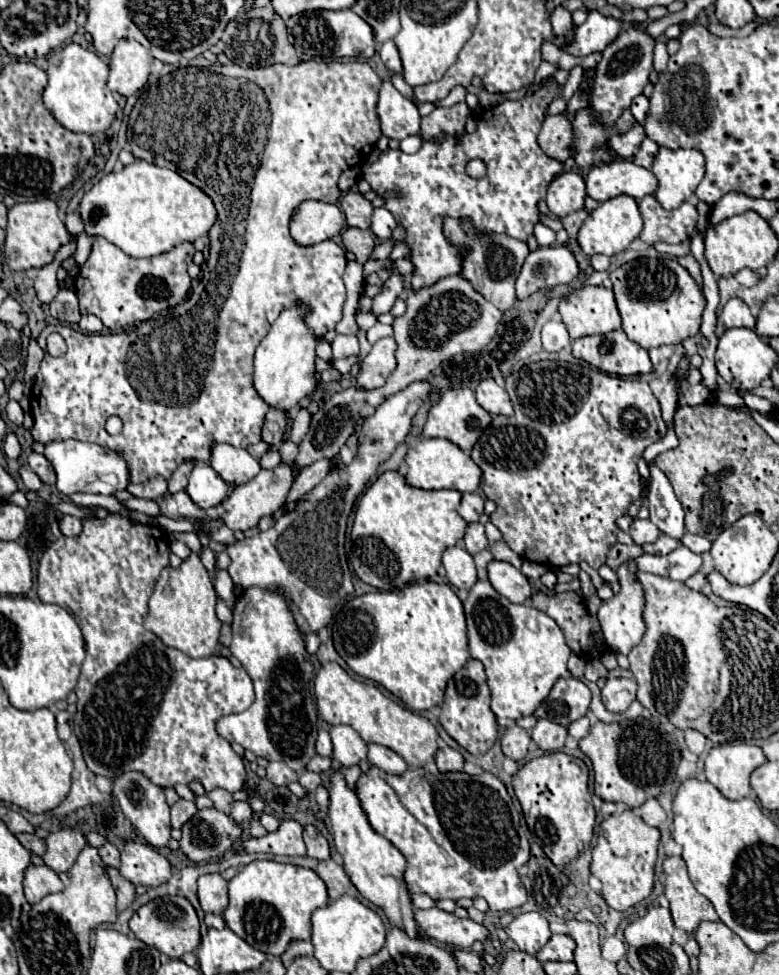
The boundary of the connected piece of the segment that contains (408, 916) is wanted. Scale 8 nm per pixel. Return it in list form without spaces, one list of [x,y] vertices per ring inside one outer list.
[[[342,769],[332,771],[328,791],[330,791],[328,815],[332,819],[332,837],[334,837],[334,845],[336,845],[338,853],[344,859],[344,869],[346,869],[348,877],[352,879],[352,883],[356,885],[356,889],[360,891],[362,897],[366,897],[368,901],[372,901],[374,905],[384,909],[384,913],[388,915],[392,925],[404,929],[410,937],[418,937],[420,931],[418,931],[418,925],[412,915],[414,909],[408,899],[408,889],[402,881],[402,873],[406,867],[404,855],[388,839],[384,839],[380,833],[376,833],[372,829],[372,825],[362,809],[362,803],[358,799],[358,793],[356,793],[356,789],[346,785]]]

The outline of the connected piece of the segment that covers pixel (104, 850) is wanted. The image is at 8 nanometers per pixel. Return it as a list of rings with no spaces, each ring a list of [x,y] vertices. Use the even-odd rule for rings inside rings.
[[[104,843],[100,849],[98,849],[102,861],[106,867],[118,867],[120,865],[120,851],[112,845],[112,843]]]

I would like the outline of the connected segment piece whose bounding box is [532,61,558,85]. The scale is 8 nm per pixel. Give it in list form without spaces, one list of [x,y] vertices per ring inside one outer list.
[[[542,61],[542,65],[538,67],[538,71],[536,71],[536,75],[534,75],[532,85],[538,85],[538,81],[542,81],[542,79],[548,77],[548,75],[554,75],[556,71],[558,71],[556,65],[552,65],[552,63],[548,63],[548,61]]]

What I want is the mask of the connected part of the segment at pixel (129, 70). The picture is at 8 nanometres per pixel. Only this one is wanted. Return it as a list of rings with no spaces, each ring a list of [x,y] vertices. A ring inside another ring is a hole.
[[[120,39],[110,57],[108,87],[124,97],[130,97],[146,87],[152,53],[134,39]]]

